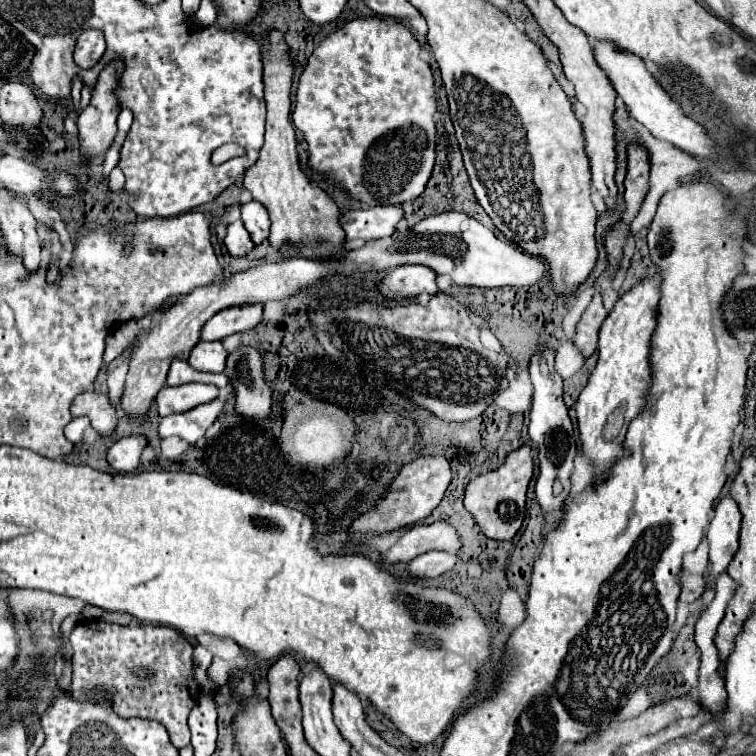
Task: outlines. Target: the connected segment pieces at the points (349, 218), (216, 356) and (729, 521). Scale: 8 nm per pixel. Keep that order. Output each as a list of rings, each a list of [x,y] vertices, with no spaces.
[[[401,207],[357,209],[341,215],[339,223],[345,231],[344,252],[361,248],[365,243],[393,235],[395,223],[403,217]]]
[[[199,341],[189,357],[189,365],[197,371],[209,371],[209,373],[223,373],[227,363],[227,351],[221,341]]]
[[[731,497],[719,499],[705,533],[713,577],[719,577],[727,571],[727,565],[739,549],[739,521],[741,513],[737,509],[737,503],[733,503]]]

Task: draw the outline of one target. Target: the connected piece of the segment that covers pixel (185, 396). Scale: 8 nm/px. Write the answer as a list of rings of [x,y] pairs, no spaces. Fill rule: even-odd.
[[[185,383],[177,387],[163,387],[157,393],[157,407],[159,417],[167,417],[173,413],[189,411],[197,405],[209,403],[219,397],[219,389],[215,385],[203,385],[203,383]]]

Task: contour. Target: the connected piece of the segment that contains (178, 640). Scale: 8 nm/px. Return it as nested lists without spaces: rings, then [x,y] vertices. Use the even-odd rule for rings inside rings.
[[[89,621],[89,623],[79,623],[71,637],[71,647],[73,647],[73,697],[75,699],[87,699],[95,691],[111,691],[113,693],[113,709],[121,717],[141,717],[141,719],[153,719],[165,725],[173,745],[177,749],[183,749],[189,745],[191,733],[187,725],[189,711],[193,709],[193,703],[197,701],[199,695],[199,685],[193,679],[193,645],[189,639],[185,639],[177,629],[173,627],[163,627],[163,625],[111,625],[105,621]],[[139,663],[139,671],[151,671],[149,677],[137,677],[135,667]]]

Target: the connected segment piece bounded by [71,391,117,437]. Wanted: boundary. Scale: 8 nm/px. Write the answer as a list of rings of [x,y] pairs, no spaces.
[[[91,391],[81,393],[73,401],[71,413],[73,415],[87,415],[91,419],[93,429],[97,429],[103,437],[113,433],[113,429],[117,425],[117,411],[111,405],[107,395],[97,395]]]

